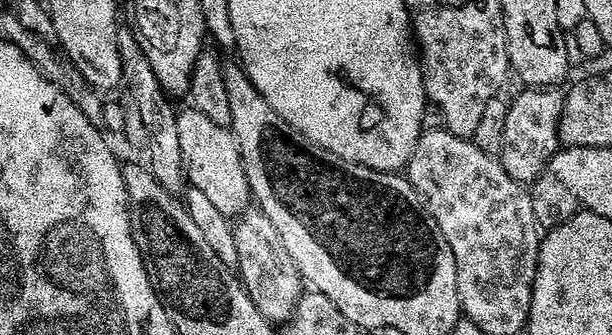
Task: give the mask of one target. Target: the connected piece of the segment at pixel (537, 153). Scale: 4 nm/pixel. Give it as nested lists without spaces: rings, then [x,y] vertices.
[[[526,90],[506,116],[506,133],[502,136],[502,169],[518,184],[530,186],[541,172],[550,167],[552,158],[560,151],[562,104],[546,90]]]

